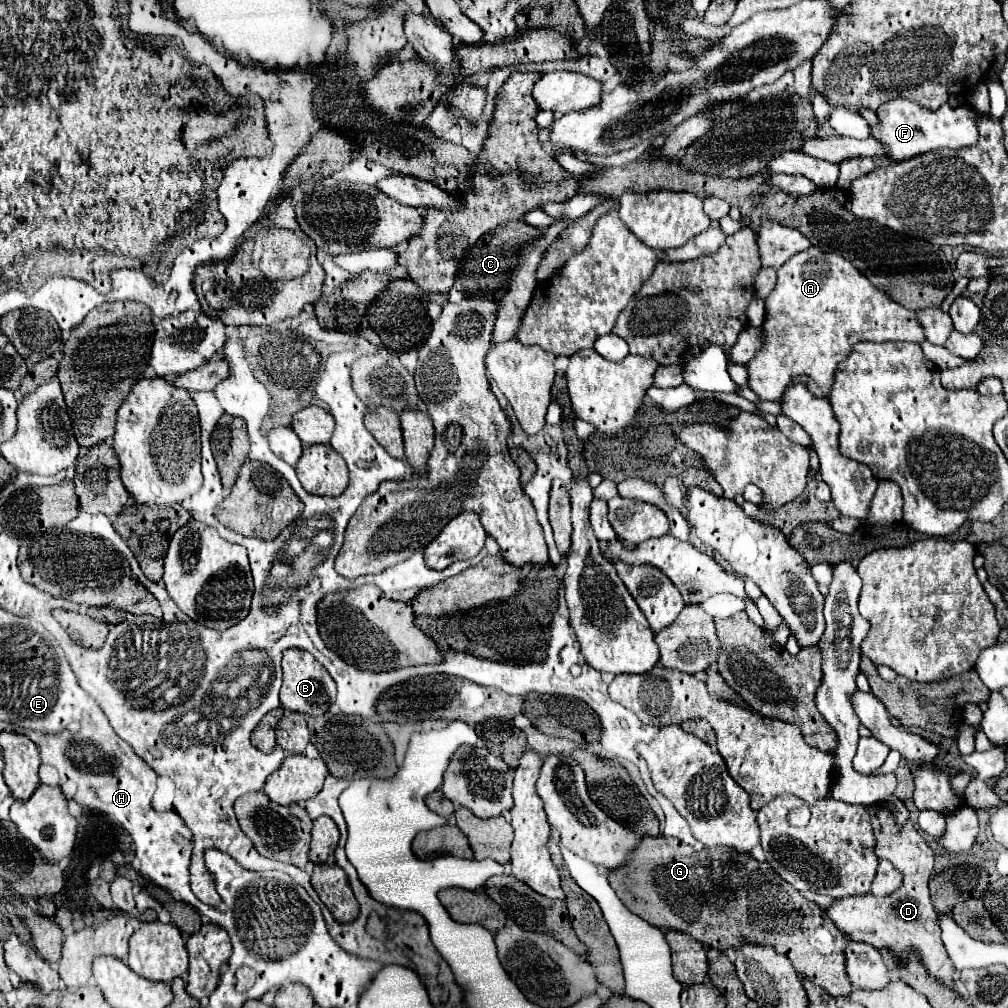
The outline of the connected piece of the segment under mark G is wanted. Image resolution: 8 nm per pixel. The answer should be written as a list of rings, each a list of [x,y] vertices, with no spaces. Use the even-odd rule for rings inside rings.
[[[643,836],[639,846],[635,846],[635,854],[631,854],[631,862],[623,868],[619,866],[619,870],[611,870],[607,880],[619,900],[653,926],[683,930],[705,946],[719,950],[735,948],[741,942],[741,936],[745,936],[751,942],[769,944],[779,950],[779,954],[787,954],[799,974],[807,976],[813,984],[823,986],[831,996],[845,996],[851,992],[851,980],[847,978],[843,954],[849,940],[839,934],[839,928],[827,918],[825,908],[803,898],[789,882],[779,878],[767,862],[759,862],[751,854],[739,854],[737,850],[721,846],[695,850],[675,838]]]

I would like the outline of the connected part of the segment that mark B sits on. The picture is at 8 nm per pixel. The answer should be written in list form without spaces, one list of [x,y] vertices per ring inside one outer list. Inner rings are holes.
[[[289,648],[283,654],[283,686],[281,686],[281,706],[285,710],[321,716],[335,702],[335,682],[329,672],[315,660],[315,656],[301,648]]]

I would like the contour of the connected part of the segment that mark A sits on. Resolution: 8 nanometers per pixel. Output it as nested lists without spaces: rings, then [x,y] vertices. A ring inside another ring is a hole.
[[[811,246],[781,266],[777,276],[777,286],[765,300],[763,348],[747,364],[749,388],[761,400],[779,400],[797,374],[813,378],[829,398],[839,362],[859,342],[925,342],[915,312],[871,286],[869,278],[839,254]]]

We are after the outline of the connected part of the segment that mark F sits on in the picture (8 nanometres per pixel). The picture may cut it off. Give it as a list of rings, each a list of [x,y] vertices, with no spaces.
[[[897,98],[889,100],[877,110],[879,116],[879,126],[871,128],[871,136],[881,140],[889,148],[889,158],[891,160],[903,160],[919,154],[927,154],[933,150],[949,148],[949,150],[959,150],[975,144],[979,140],[979,118],[991,116],[991,114],[981,114],[975,108],[969,108],[967,104],[961,104],[957,108],[951,108],[949,104],[943,104],[939,110],[927,110],[917,106],[915,102]]]

